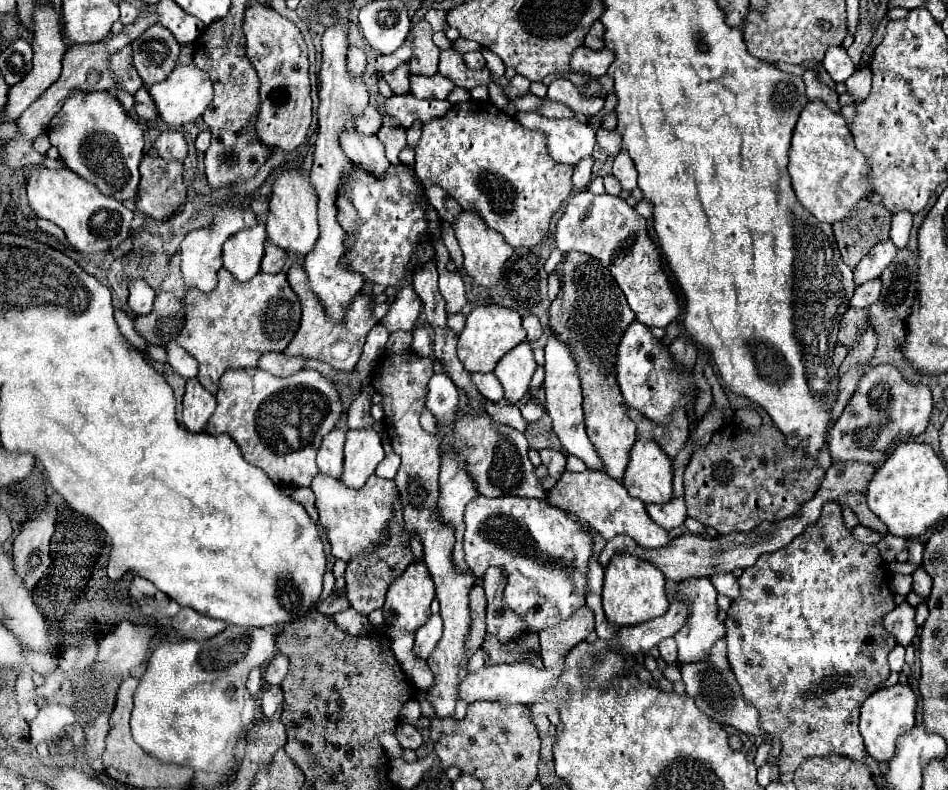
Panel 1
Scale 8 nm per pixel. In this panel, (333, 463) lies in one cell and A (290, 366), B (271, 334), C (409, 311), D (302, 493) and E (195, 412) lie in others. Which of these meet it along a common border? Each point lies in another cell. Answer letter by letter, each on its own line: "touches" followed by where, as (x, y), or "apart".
A: apart
B: apart
C: apart
D: apart
E: apart

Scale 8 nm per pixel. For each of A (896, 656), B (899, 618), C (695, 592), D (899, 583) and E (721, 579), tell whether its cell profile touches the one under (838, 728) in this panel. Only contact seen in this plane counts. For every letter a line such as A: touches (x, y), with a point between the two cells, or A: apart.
A: touches (888, 656)
B: touches (885, 627)
C: touches (725, 630)
D: touches (891, 585)
E: touches (739, 590)

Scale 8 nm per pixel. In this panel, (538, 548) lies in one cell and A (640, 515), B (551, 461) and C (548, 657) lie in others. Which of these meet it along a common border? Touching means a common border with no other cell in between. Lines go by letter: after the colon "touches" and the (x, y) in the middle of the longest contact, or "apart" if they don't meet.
A: touches (586, 524)
B: apart
C: touches (562, 620)

